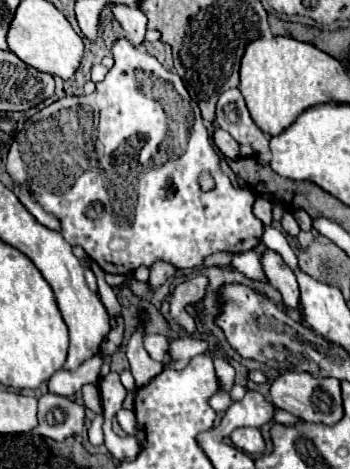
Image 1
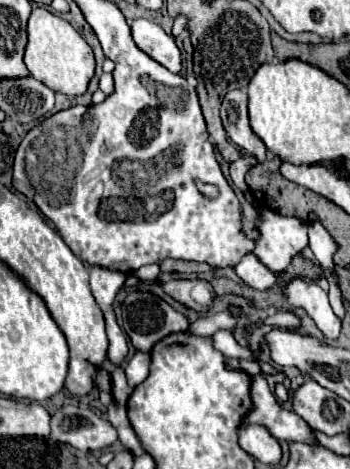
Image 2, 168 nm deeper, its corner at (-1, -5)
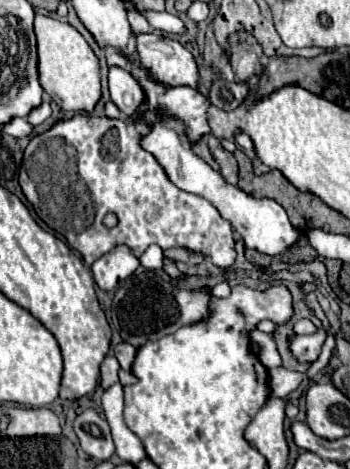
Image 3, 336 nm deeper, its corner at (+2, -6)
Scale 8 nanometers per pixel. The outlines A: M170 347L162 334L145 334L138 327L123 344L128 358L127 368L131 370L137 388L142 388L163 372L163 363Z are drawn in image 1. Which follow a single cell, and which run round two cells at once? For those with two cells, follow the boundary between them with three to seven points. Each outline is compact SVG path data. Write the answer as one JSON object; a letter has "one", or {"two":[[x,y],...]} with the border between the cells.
{"A":{"two":[[143,335],[142,345],[145,351],[153,359],[163,362]]}}

